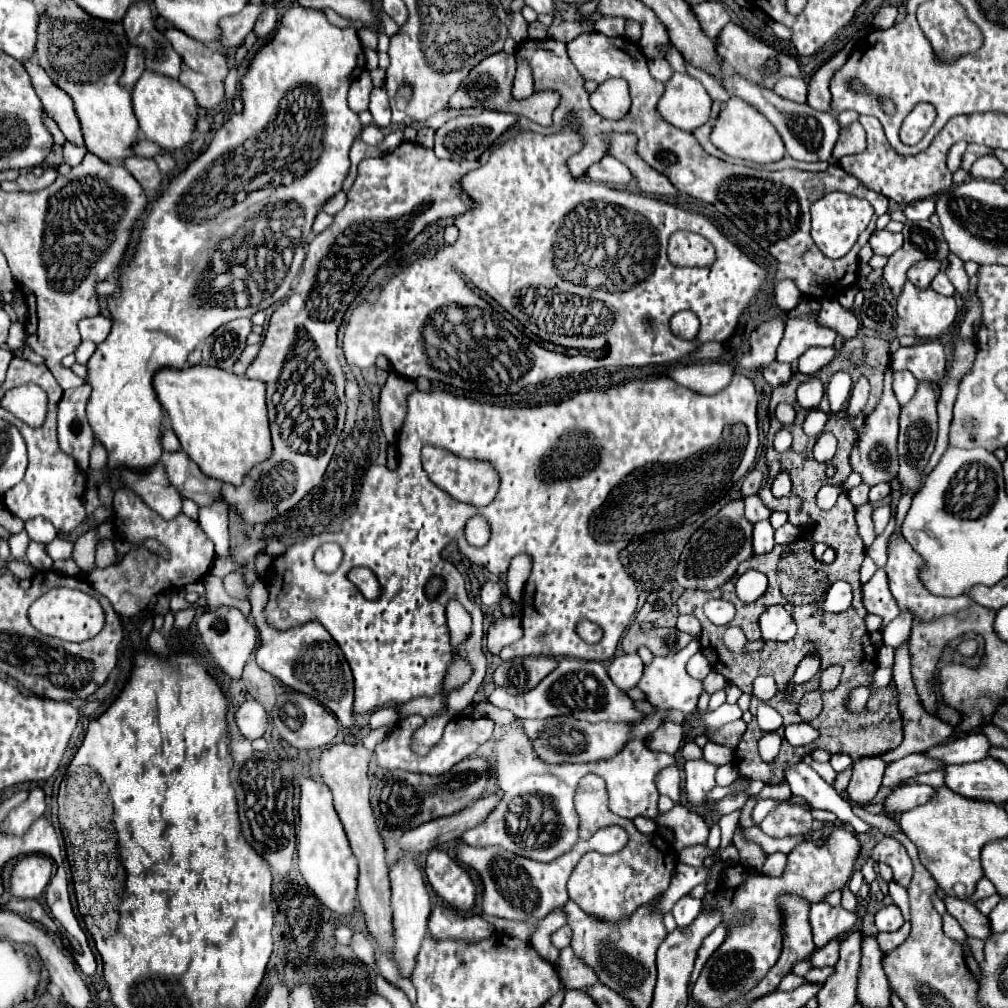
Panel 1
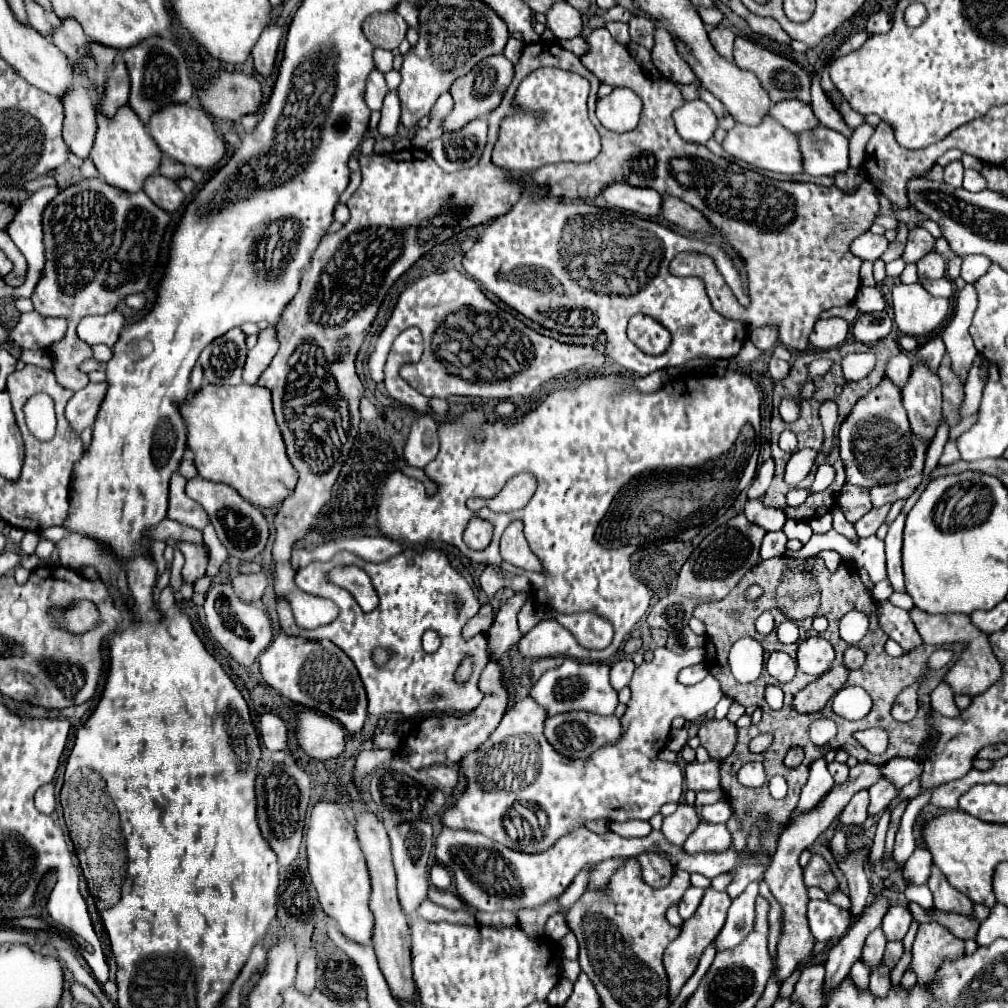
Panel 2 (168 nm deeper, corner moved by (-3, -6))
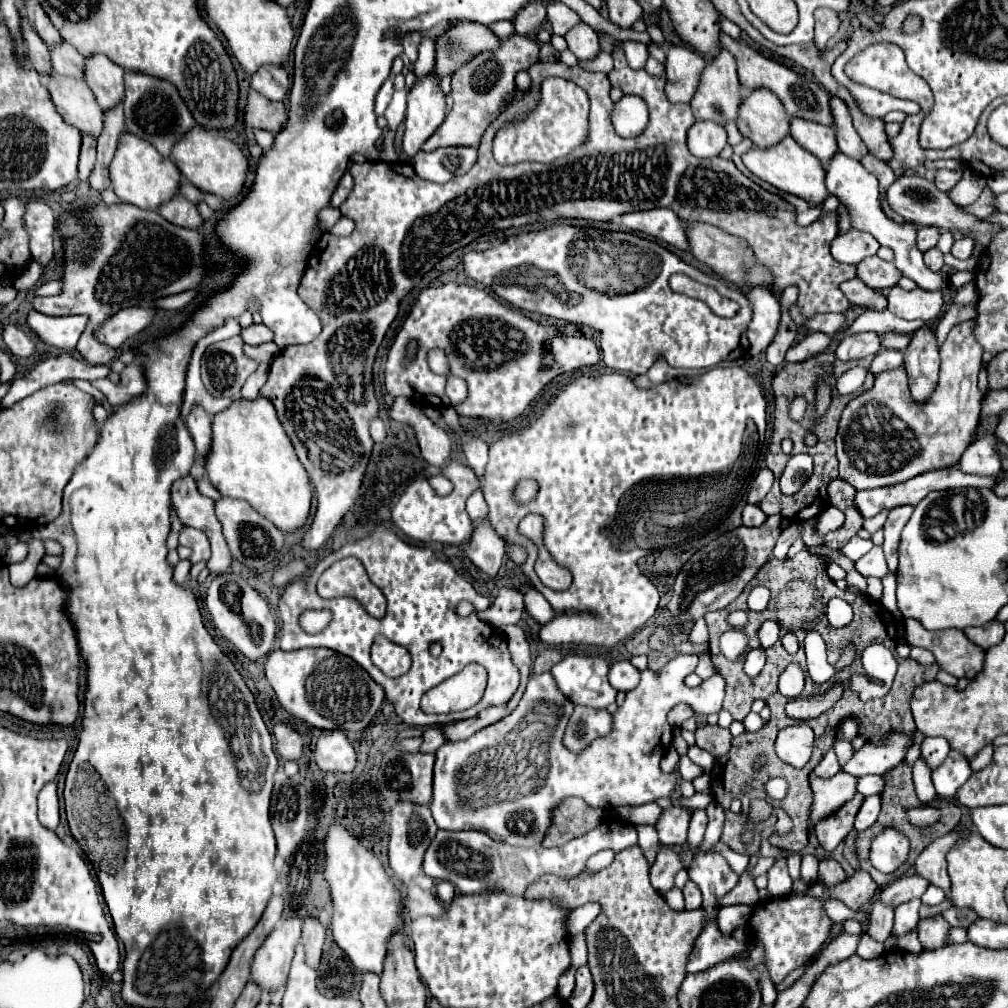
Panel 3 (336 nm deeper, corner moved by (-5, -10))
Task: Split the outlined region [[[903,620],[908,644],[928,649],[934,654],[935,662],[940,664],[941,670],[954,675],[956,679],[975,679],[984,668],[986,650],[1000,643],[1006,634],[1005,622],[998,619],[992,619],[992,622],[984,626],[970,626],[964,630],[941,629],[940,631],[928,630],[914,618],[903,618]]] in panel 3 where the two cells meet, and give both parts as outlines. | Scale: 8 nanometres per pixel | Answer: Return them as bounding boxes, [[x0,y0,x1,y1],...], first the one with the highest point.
[[903,618,986,680],[963,619,1006,650]]

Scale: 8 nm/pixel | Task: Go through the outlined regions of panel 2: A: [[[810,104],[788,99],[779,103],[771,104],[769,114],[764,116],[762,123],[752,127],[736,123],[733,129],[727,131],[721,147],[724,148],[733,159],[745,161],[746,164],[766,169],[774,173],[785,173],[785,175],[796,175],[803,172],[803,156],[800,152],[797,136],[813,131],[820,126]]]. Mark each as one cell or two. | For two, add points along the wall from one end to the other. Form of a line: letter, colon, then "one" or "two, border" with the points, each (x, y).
A: two, border (769, 113), (782, 125), (796, 136)

